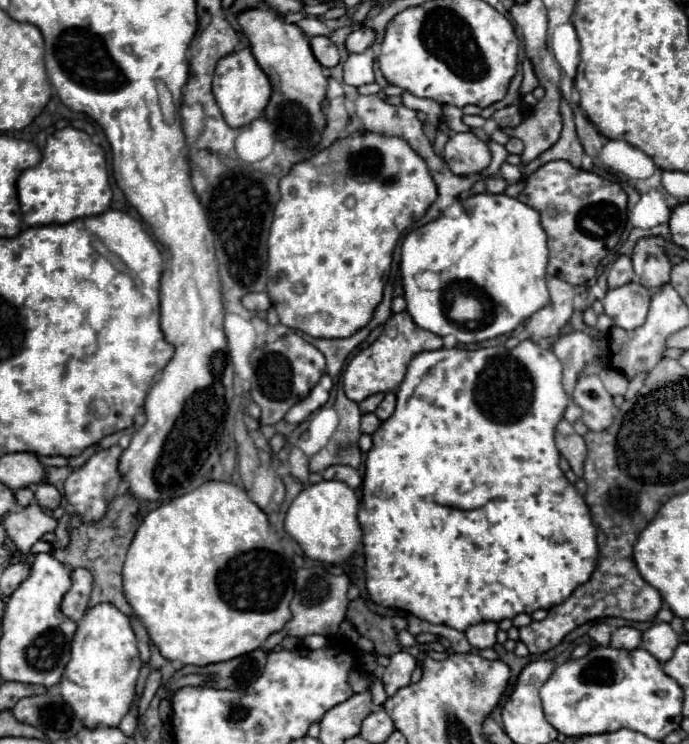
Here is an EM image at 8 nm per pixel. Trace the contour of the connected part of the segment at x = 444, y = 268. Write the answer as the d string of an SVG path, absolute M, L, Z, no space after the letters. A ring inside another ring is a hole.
M505 193L473 195L461 201L459 217L443 215L419 229L413 229L403 239L401 275L407 311L421 329L433 331L441 337L451 333L461 343L479 343L511 333L519 323L529 319L549 301L545 285L547 255L547 235L541 227L539 211ZM421 271L437 273L441 285L465 279L481 287L487 295L483 319L473 321L471 327L463 327L449 321L449 317L441 317L441 291L417 287L415 275Z

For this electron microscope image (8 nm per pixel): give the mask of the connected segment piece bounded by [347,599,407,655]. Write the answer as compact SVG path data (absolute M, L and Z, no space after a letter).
M355 599L349 603L347 621L353 623L359 635L371 639L375 643L375 651L381 655L391 655L401 651L395 635L401 629L407 629L405 615L379 615L371 611L363 599Z

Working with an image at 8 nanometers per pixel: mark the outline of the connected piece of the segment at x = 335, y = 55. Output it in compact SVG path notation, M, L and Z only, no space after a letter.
M311 37L311 49L323 67L335 67L339 63L339 49L329 37Z

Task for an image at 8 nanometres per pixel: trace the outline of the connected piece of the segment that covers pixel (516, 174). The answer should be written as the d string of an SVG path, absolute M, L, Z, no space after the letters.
M505 163L503 167L501 167L501 171L499 171L509 183L517 183L517 181L521 181L523 179L523 173L521 173L521 169L519 167L515 167L515 165L509 165L509 163Z

